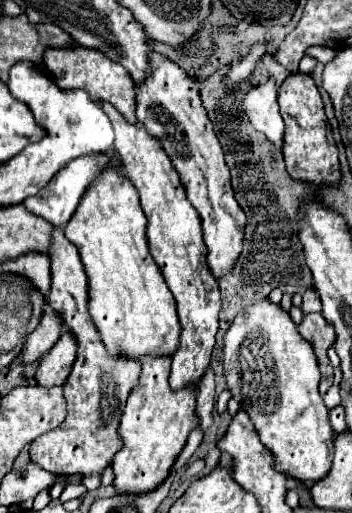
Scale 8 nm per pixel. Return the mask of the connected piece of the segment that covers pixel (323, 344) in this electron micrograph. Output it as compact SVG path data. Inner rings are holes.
M307 314L303 318L303 322L299 324L299 332L315 348L317 364L319 364L319 370L321 370L319 392L325 394L327 388L333 384L333 366L329 364L327 350L335 342L335 330L333 330L333 326L321 314Z

